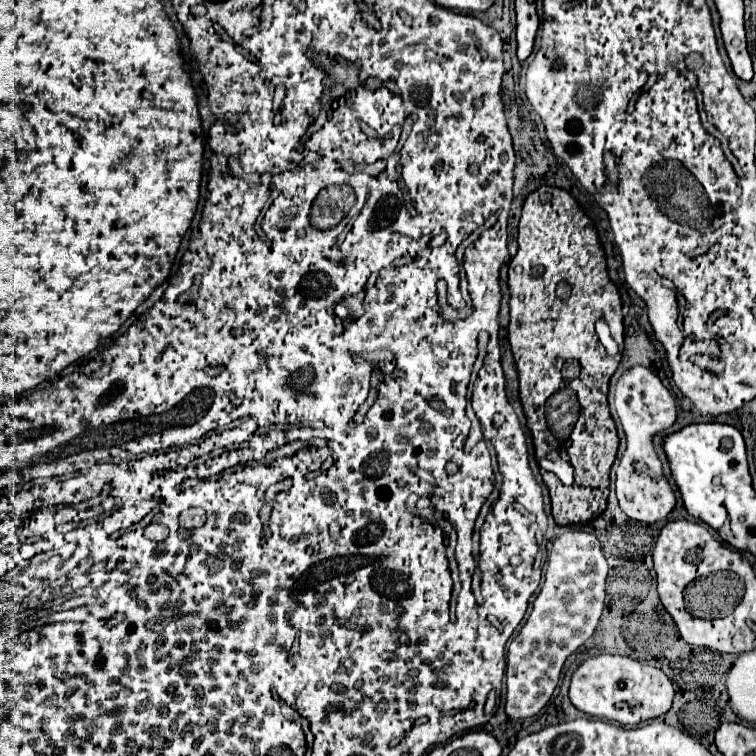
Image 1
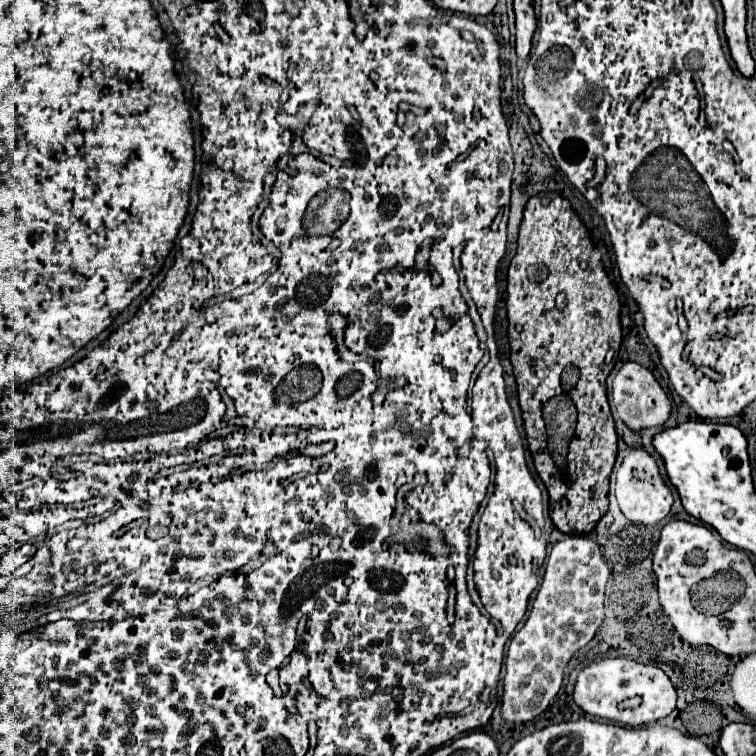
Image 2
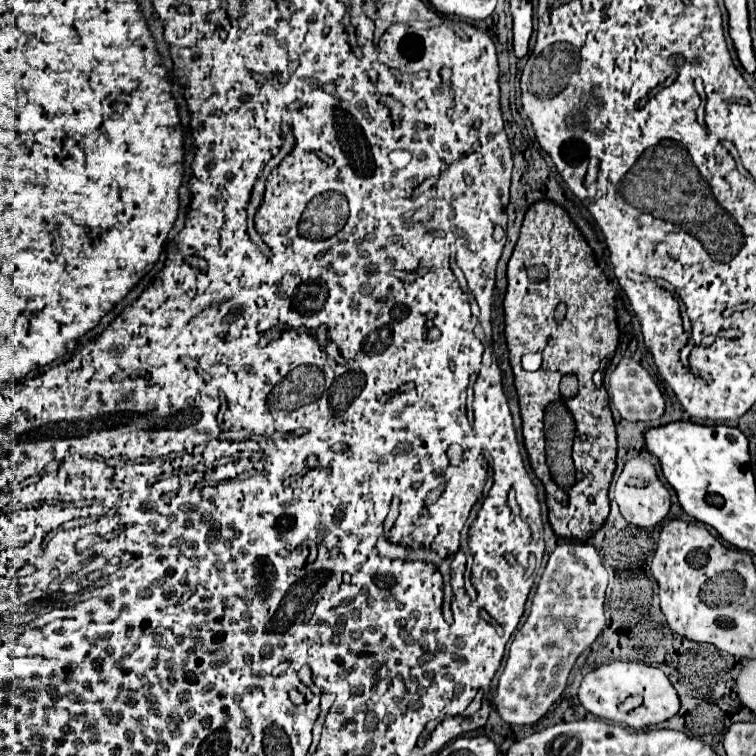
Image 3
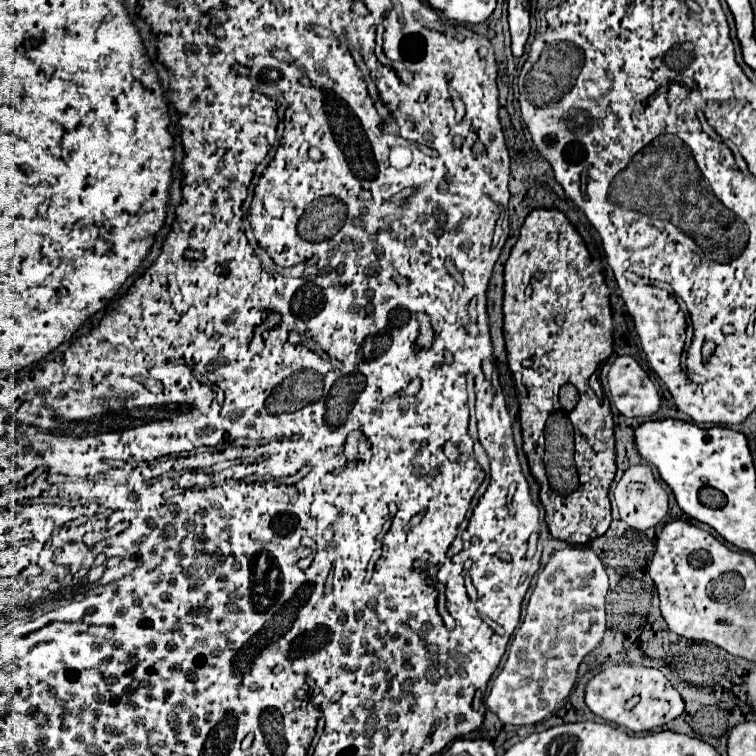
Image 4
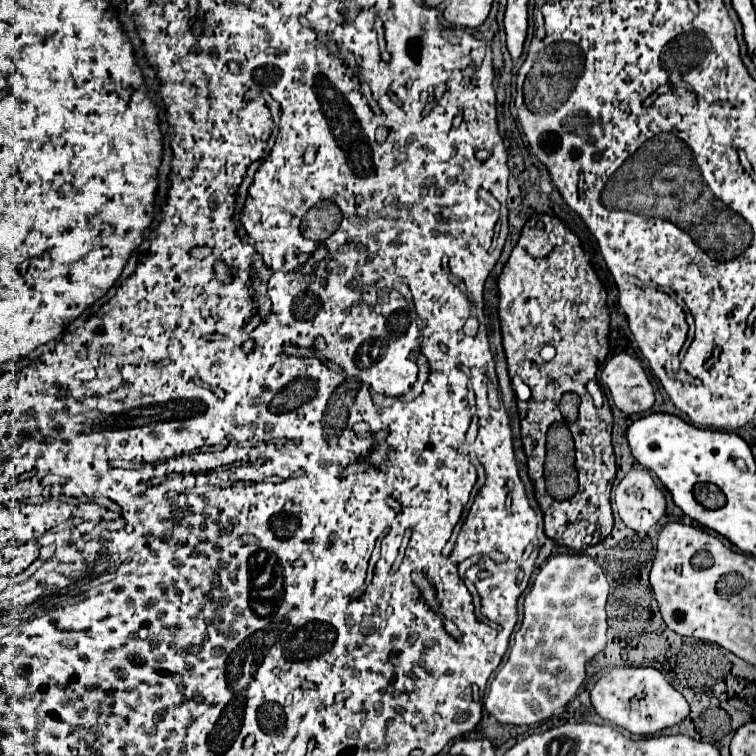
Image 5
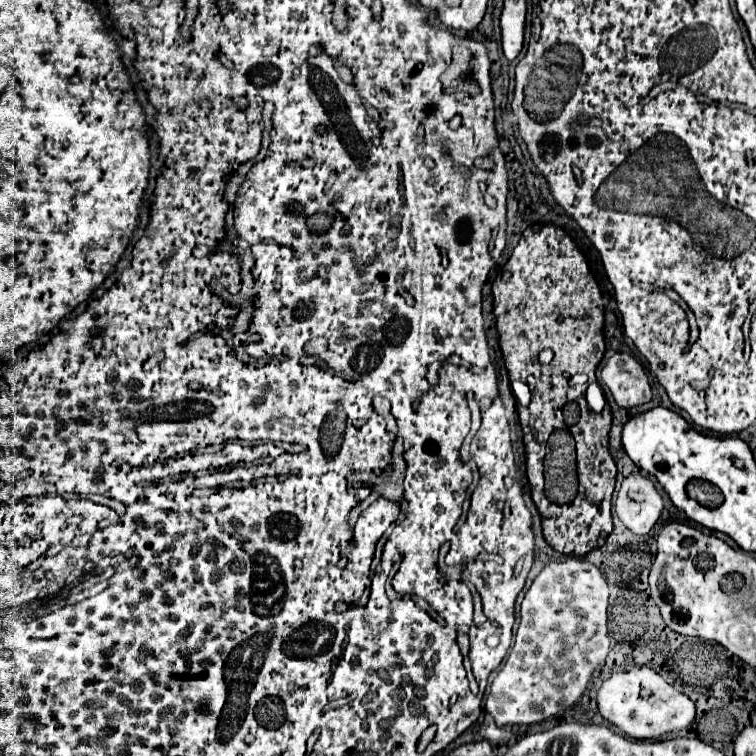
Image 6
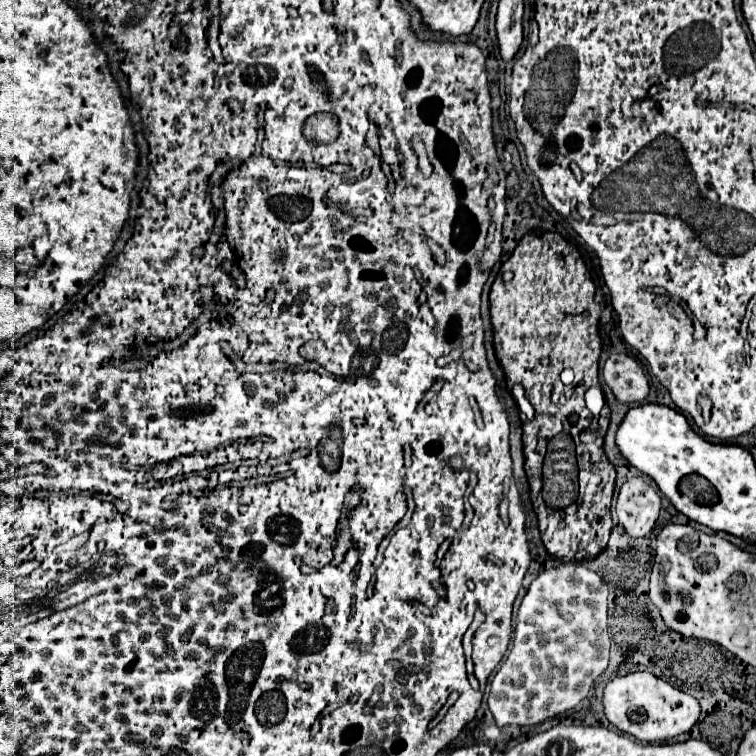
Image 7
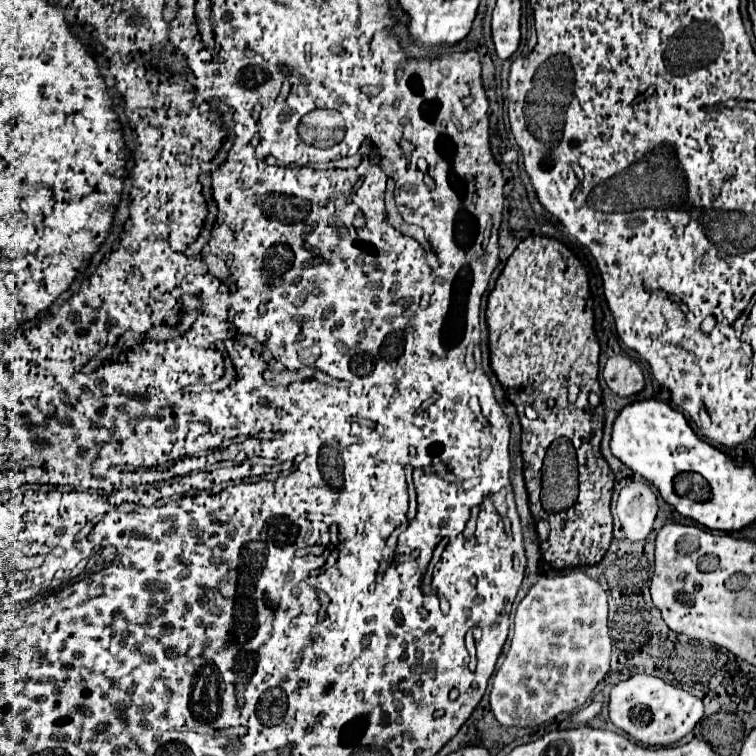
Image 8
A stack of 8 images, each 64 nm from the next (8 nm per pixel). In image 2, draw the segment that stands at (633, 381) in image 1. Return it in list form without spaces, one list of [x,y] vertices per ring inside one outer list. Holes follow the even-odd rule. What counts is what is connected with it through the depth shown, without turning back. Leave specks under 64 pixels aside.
[[[624,362],[624,366],[616,372],[614,384],[612,384],[612,400],[620,414],[620,420],[624,420],[628,428],[636,432],[648,426],[660,426],[670,416],[670,400],[666,392],[660,388],[654,374],[636,362]],[[644,448],[632,450],[622,462],[618,476],[616,476],[616,500],[620,504],[622,514],[630,522],[638,522],[638,524],[652,524],[656,520],[662,520],[670,512],[672,492],[662,482],[656,460]]]

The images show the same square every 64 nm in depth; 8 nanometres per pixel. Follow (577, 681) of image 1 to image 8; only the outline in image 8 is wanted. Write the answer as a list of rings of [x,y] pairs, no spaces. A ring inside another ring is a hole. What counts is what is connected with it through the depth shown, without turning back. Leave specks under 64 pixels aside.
[[[636,674],[616,684],[610,692],[610,720],[644,746],[670,746],[678,742],[694,730],[702,716],[704,704],[700,698],[648,674]]]

